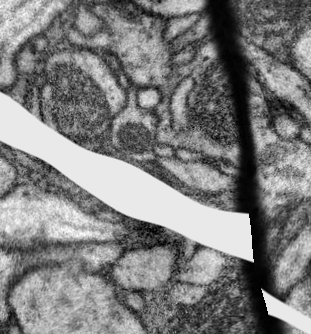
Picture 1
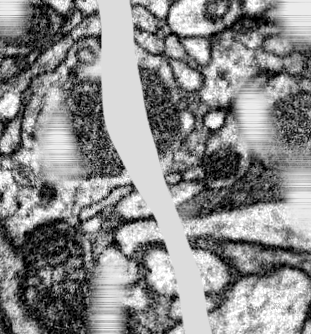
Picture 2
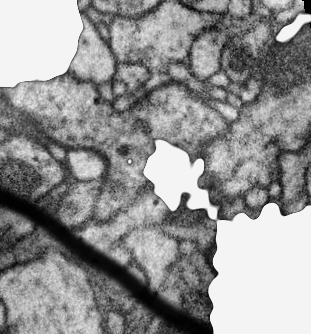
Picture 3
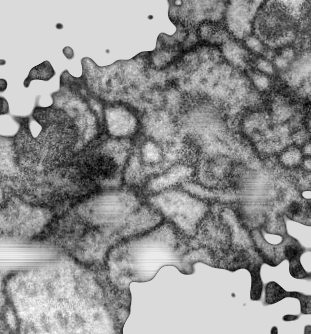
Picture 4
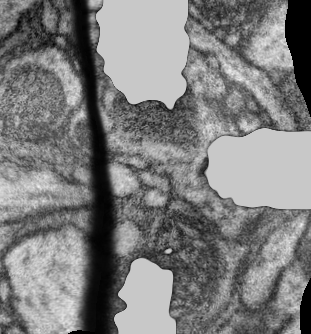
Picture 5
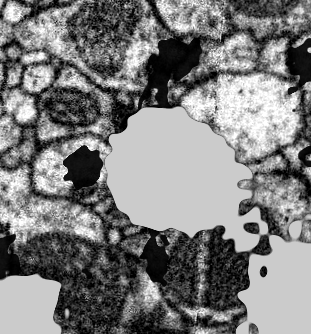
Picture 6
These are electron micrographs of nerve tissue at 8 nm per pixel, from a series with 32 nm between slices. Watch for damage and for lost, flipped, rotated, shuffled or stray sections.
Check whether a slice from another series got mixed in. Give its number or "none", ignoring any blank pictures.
6

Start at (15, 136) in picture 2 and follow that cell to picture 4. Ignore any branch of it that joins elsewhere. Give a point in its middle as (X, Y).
(292, 156)

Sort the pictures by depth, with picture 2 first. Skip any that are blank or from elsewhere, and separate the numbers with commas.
2, 1, 5, 4, 3

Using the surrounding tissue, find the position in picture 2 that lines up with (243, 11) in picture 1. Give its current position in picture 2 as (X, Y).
(42, 30)

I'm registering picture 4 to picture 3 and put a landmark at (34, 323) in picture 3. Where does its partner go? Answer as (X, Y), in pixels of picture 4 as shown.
(43, 325)

